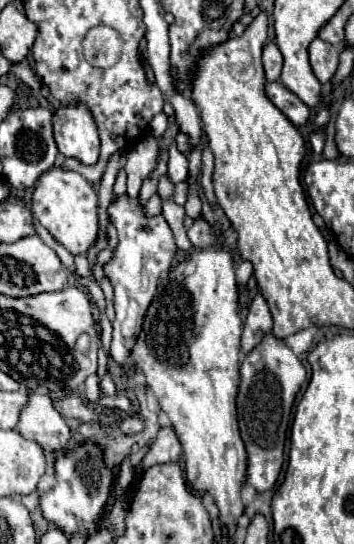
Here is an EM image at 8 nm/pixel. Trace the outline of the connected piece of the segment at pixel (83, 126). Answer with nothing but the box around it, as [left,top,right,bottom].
[54,106,100,164]

